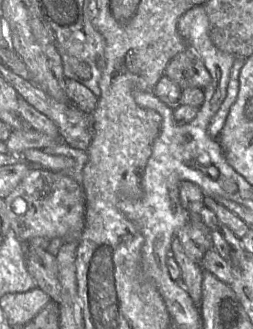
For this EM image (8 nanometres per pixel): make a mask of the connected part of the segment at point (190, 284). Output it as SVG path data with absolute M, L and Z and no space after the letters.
M177 237L172 239L171 250L181 269L181 284L191 295L194 304L200 310L202 301L203 268L186 255L184 248Z

